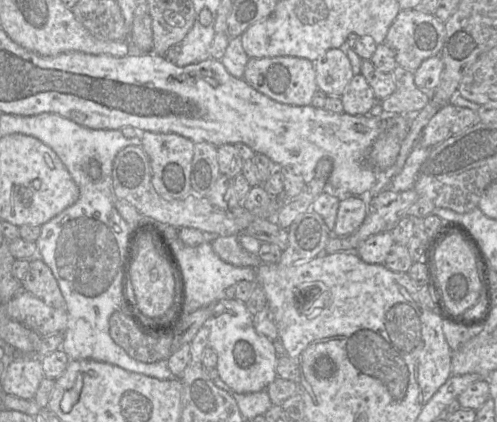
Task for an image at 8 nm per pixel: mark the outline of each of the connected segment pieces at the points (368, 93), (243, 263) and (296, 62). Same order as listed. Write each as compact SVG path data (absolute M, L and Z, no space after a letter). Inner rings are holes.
M362 74L354 75L340 96L343 110L349 115L366 115L376 103L376 97Z
M238 235L208 236L213 251L219 258L237 267L256 269L262 262L257 255L247 252L238 241Z
M292 56L250 58L246 64L243 79L269 98L294 106L311 104L314 93L318 90L314 62Z

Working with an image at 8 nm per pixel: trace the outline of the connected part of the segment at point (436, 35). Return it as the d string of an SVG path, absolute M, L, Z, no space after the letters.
M411 9L401 10L398 13L389 27L384 43L393 50L397 65L415 72L424 60L440 54L444 38L445 25L443 22L433 14Z

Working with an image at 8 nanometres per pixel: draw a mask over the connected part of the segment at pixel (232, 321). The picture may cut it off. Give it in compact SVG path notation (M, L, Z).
M222 298L212 305L208 321L208 347L217 354L218 375L236 393L245 394L266 390L277 377L277 353L273 342L256 332L253 315L245 303Z

